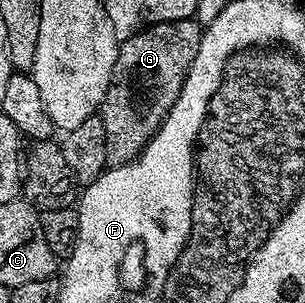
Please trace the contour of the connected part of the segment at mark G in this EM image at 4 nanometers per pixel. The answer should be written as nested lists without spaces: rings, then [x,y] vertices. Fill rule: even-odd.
[[[195,18],[153,23],[118,46],[112,80],[98,108],[106,125],[108,157],[113,164],[131,163],[158,133],[164,118],[178,101],[184,79],[198,53],[202,27]]]

